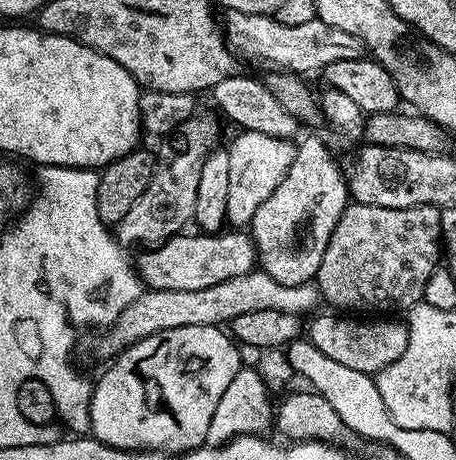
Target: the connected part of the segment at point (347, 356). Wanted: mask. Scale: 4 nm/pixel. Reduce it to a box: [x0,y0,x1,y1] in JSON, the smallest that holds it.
[308,312,408,375]

